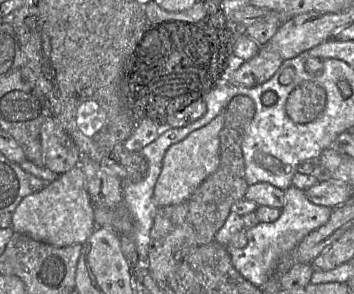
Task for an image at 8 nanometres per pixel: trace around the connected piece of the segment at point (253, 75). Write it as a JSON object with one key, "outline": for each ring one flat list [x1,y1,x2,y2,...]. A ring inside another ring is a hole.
{"outline":[[262,48,251,60,238,64,226,81,237,86,254,87,273,77,283,62,278,53]]}

